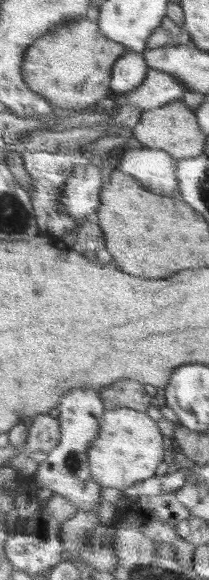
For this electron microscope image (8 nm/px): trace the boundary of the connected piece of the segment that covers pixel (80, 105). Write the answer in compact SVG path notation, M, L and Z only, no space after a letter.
M85 16L85 18L81 18L81 20L67 22L65 25L61 24L61 27L57 27L53 29L53 31L49 30L49 34L41 36L41 38L39 38L39 40L37 40L37 42L35 42L31 48L29 48L26 58L24 59L24 78L35 92L39 92L40 95L43 95L46 99L49 99L49 101L51 101L58 110L63 112L77 111L79 113L83 113L85 110L101 106L103 104L101 100L103 100L103 98L108 98L112 89L113 69L115 69L116 63L119 62L124 55L129 54L130 50L130 47L124 43L119 43L118 41L115 41L104 35L104 32L101 31L100 22L97 16Z

